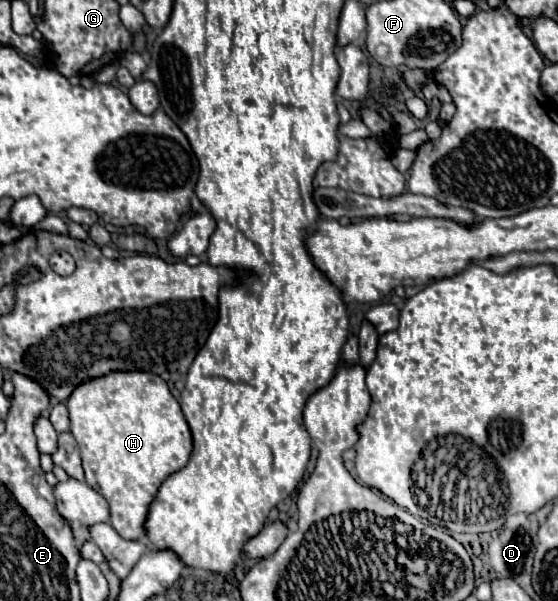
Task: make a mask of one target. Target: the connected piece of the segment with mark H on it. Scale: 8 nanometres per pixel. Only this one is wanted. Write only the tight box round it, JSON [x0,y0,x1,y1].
[67,371,193,541]

